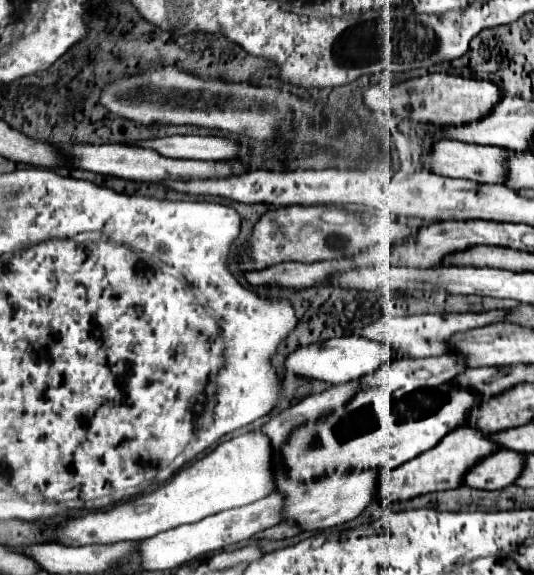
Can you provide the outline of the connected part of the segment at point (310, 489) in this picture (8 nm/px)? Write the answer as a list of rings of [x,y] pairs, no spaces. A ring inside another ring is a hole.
[[[285,468],[275,470],[275,490],[283,496],[283,520],[297,524],[301,530],[325,530],[357,518],[373,500],[379,470],[363,470],[351,474],[333,474],[311,484],[299,484],[287,478]]]

